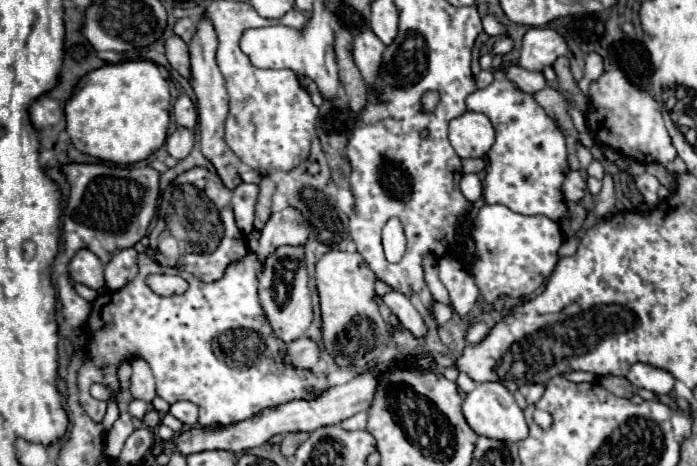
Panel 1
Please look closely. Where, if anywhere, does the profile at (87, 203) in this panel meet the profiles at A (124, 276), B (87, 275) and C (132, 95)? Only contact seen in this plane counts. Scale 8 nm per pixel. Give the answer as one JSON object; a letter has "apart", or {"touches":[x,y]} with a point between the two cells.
{"A":{"touches":[116,252]},"B":{"touches":[89,251]},"C":{"touches":[118,165]}}

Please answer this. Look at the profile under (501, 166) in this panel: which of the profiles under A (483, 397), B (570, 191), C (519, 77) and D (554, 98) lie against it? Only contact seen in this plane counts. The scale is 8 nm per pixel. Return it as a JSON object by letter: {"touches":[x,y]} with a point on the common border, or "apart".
{"A":"apart","B":{"touches":[561,188]},"C":{"touches":[515,85]},"D":{"touches":[558,128]}}

